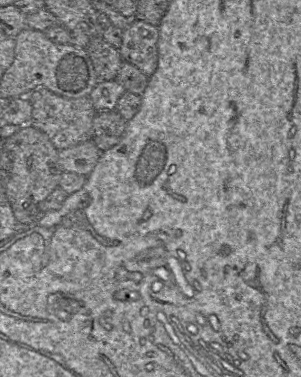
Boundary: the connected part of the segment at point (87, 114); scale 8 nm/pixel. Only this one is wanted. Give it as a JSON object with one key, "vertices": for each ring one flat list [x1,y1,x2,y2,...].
{"vertices":[[37,88,27,98,32,106,28,124,44,132,57,150,92,140,93,119,97,111,89,97,65,98,46,88]]}

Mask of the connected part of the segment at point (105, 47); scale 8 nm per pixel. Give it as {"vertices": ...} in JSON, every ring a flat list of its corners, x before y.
{"vertices":[[100,37,91,38,85,49,98,82,115,80,123,63,119,51]]}

